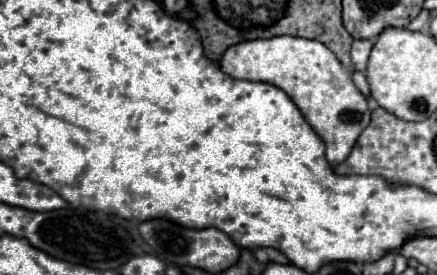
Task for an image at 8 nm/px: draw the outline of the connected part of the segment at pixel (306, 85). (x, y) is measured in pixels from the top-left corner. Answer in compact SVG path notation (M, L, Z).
M292 36L246 40L224 52L220 68L232 78L266 82L282 88L316 134L326 142L326 158L332 166L338 166L348 158L358 136L370 124L366 96L354 86L350 74L322 42Z

